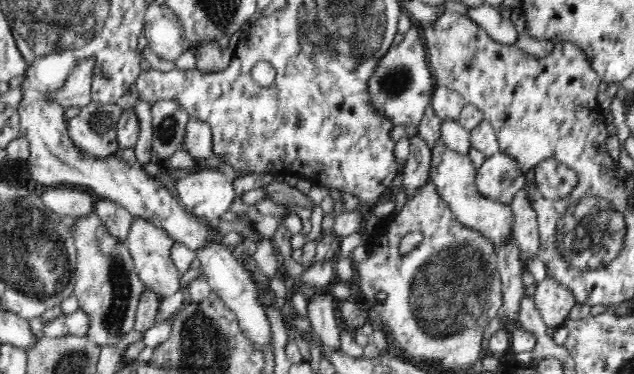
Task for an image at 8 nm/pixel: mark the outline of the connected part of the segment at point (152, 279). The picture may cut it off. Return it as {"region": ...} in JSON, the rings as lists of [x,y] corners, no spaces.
{"region":[[[142,214],[131,215],[127,247],[130,254],[132,254],[132,260],[135,262],[136,274],[142,279],[145,290],[160,294],[162,299],[175,294],[181,289],[180,279],[182,275],[177,271],[171,257],[171,249],[174,243],[171,236],[162,226],[155,225],[154,222],[143,217]]]}

